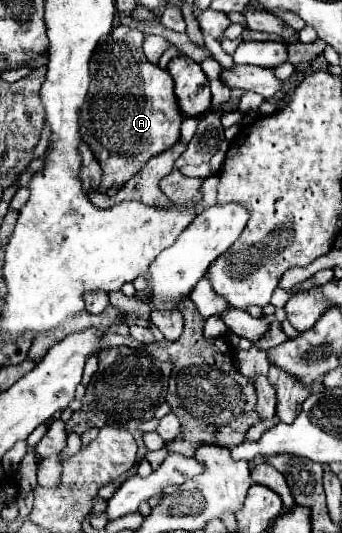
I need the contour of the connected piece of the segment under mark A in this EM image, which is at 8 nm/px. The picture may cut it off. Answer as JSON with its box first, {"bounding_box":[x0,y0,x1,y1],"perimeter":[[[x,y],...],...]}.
{"bounding_box":[80,25,184,191],"perimeter":[[[118,25],[112,29],[110,35],[102,37],[90,61],[92,81],[90,81],[86,103],[80,113],[80,129],[82,129],[80,133],[82,133],[82,141],[94,151],[102,167],[100,191],[106,191],[114,183],[124,185],[132,175],[136,175],[146,165],[150,157],[174,147],[180,139],[180,125],[184,121],[184,115],[176,103],[174,79],[170,77],[170,73],[166,73],[166,69],[148,63],[140,47],[142,39],[144,39],[142,31]]]}

